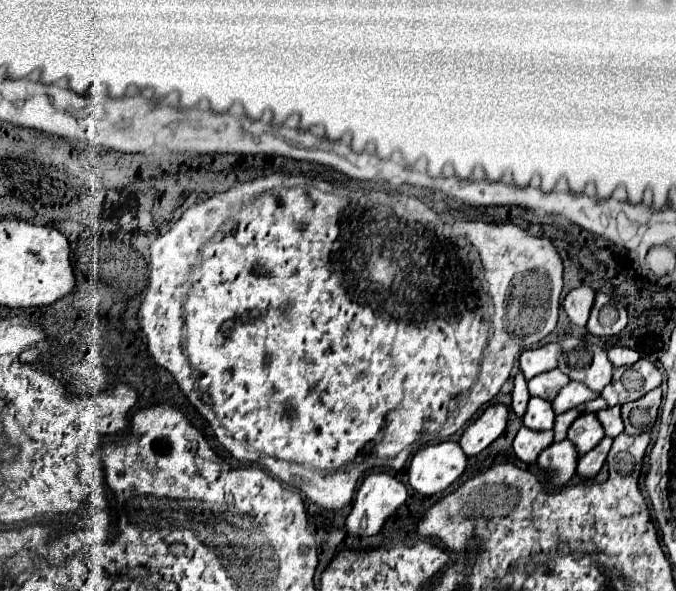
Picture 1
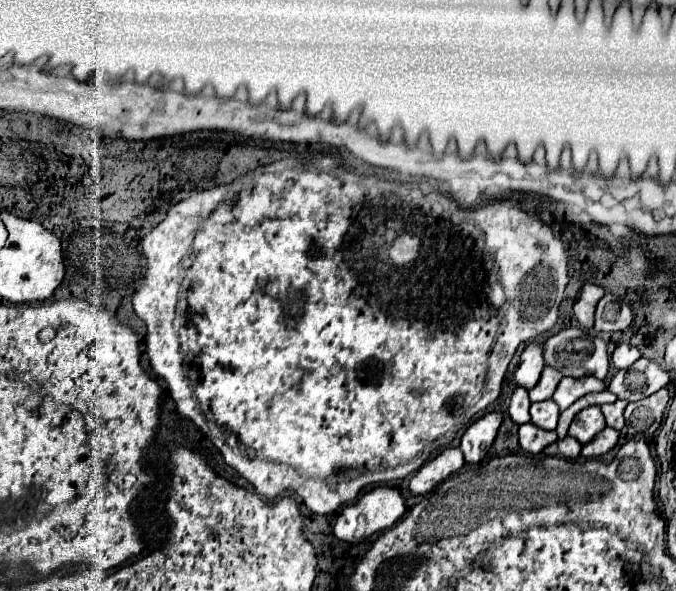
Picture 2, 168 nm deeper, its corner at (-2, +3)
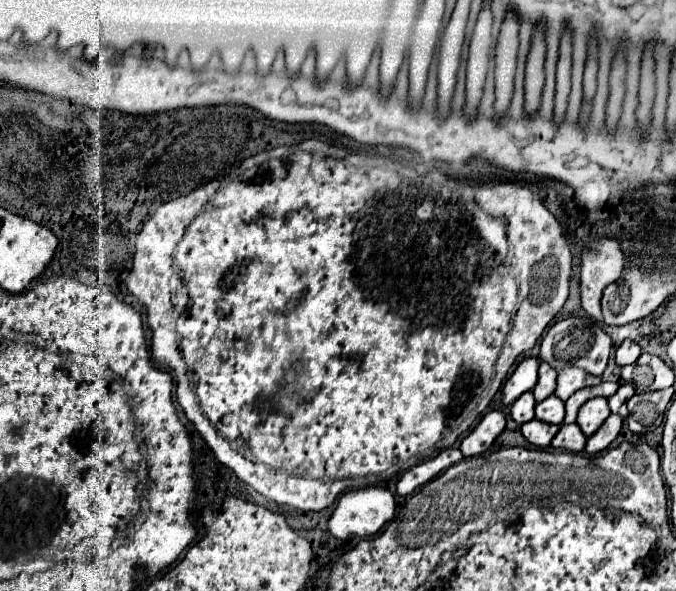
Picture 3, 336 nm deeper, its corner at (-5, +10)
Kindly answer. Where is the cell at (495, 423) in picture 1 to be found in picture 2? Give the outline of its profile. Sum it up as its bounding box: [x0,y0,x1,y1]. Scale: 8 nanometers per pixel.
[460,410,502,464]

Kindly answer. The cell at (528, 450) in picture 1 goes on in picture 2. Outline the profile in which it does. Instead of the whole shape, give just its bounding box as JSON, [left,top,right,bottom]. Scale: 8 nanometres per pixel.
[520,424,558,454]

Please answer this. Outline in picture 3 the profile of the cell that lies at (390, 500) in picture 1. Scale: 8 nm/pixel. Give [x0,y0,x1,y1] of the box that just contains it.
[329,487,395,539]

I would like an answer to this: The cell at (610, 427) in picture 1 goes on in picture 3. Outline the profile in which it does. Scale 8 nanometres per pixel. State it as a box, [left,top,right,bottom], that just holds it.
[609,383,635,417]

